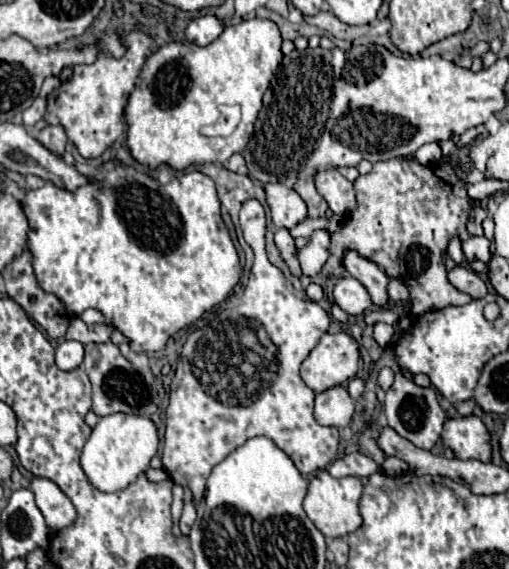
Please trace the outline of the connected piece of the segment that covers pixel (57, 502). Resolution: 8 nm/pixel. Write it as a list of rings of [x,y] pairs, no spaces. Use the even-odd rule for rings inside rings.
[[[33,479],[31,489],[37,499],[37,507],[41,509],[47,525],[51,531],[61,531],[65,527],[75,525],[77,521],[77,509],[69,501],[69,497],[49,479]]]

